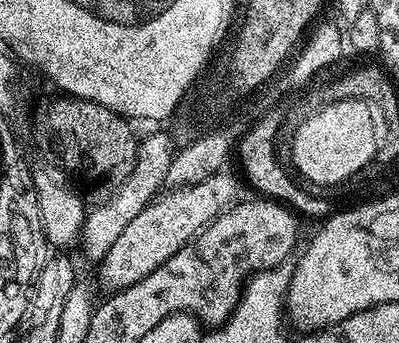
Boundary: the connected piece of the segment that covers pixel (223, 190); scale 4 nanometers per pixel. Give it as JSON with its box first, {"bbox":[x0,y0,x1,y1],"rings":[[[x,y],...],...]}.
{"bbox":[96,170,238,293],"rings":[[[229,170],[216,172],[198,184],[183,184],[162,191],[160,195],[135,218],[119,234],[119,239],[107,250],[105,257],[96,265],[97,276],[106,289],[106,293],[121,292],[125,288],[135,286],[151,270],[155,270],[171,258],[171,254],[179,251],[193,237],[198,236],[219,213],[225,211],[238,199],[237,180]]]}

